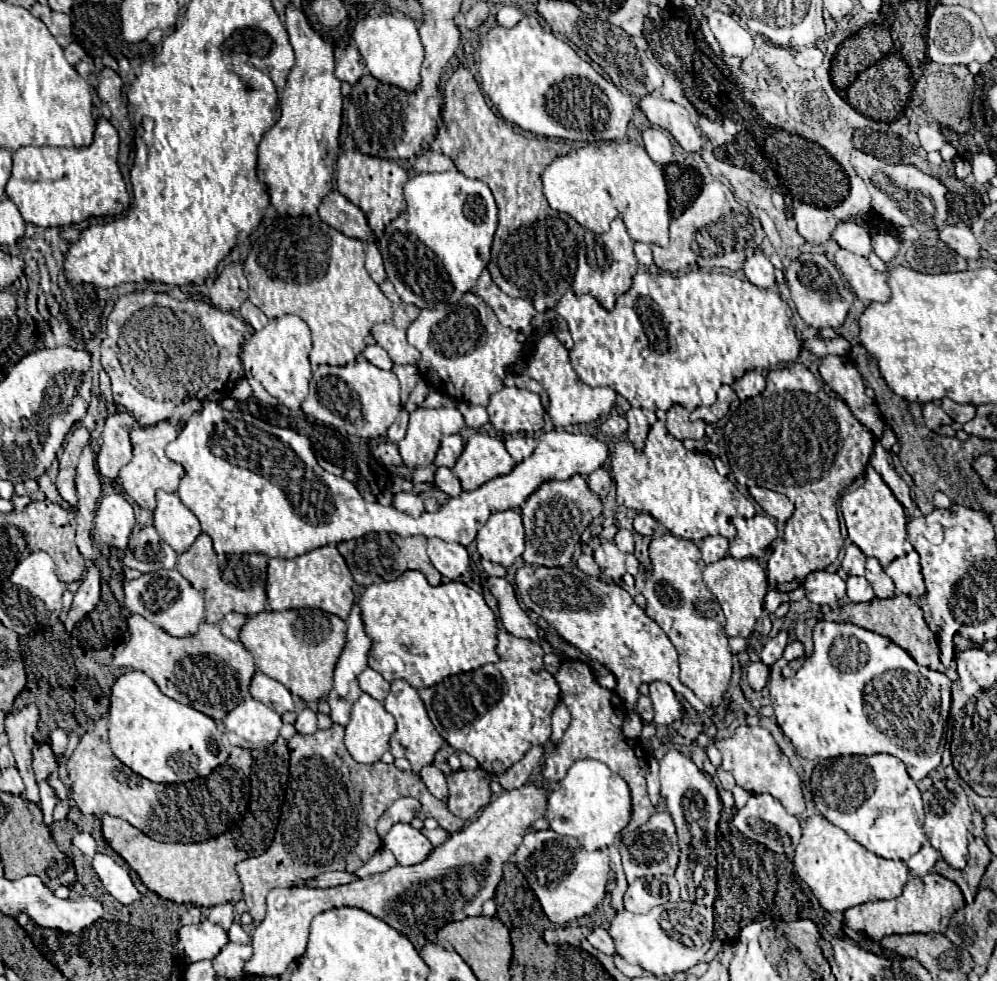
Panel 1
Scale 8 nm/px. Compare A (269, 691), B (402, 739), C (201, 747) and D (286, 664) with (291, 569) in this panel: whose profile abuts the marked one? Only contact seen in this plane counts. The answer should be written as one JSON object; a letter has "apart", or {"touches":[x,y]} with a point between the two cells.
{"A":"apart","B":"apart","C":"apart","D":{"touches":[309,608]}}

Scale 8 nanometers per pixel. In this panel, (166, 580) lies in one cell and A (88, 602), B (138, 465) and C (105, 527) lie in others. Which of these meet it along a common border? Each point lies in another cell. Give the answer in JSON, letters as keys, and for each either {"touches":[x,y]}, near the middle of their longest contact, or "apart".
{"A":"apart","B":"apart","C":"apart"}

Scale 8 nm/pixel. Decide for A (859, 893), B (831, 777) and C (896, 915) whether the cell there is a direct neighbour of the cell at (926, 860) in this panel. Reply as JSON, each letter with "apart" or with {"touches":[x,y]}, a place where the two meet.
{"A":{"touches":[908,869]},"B":{"touches":[918,850]},"C":{"touches":[921,876]}}

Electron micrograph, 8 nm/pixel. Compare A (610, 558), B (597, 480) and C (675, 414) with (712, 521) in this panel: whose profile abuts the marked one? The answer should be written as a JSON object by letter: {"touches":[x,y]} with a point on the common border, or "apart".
{"A":"apart","B":{"touches":[612,478]},"C":{"touches":[671,433]}}

